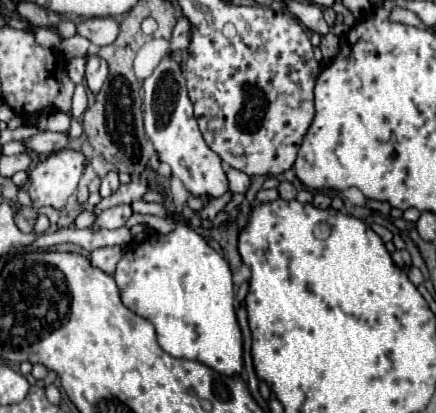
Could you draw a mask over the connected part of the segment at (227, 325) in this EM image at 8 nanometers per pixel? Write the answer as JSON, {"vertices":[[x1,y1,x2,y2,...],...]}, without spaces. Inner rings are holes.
{"vertices":[[179,225,167,235,149,235,145,241,129,245,117,263,115,281,125,307,153,323,163,351,173,357,201,361,223,375,241,373,243,341,233,307,231,269,189,225]]}

